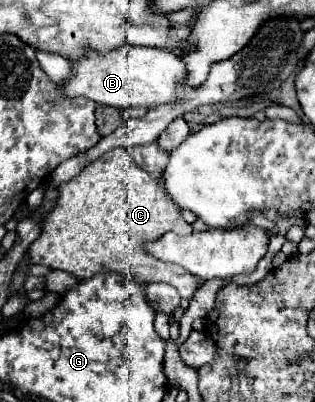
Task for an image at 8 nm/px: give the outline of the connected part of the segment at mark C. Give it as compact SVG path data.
M117 147L103 153L103 157L85 165L77 177L61 183L57 191L57 201L41 221L41 233L27 251L31 263L67 271L77 279L93 277L93 273L101 271L119 271L143 283L169 283L179 289L183 299L193 295L199 279L179 265L161 263L143 251L145 241L155 241L167 231L189 235L193 229L181 217L181 209L177 209L163 185L139 169L127 149Z

